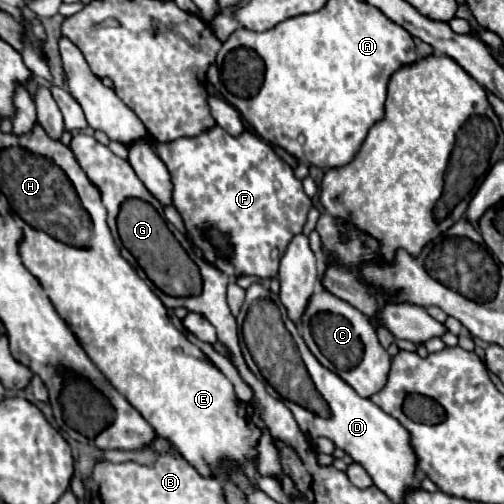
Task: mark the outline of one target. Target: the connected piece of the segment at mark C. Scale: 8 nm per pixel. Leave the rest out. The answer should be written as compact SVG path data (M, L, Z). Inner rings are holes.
M316 288L314 296L308 304L308 316L310 316L310 332L312 338L320 350L320 354L332 362L334 372L350 384L362 398L370 398L372 394L380 392L384 384L388 382L388 370L390 370L390 356L380 346L376 330L372 328L370 320L350 306L348 302L332 296L330 292Z

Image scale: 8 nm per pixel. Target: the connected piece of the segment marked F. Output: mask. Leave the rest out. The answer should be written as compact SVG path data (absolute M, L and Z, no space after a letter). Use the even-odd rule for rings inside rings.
M214 126L196 138L178 138L174 142L156 146L160 160L166 166L170 162L170 176L174 184L174 206L184 218L186 237L191 244L196 244L202 251L203 258L210 264L217 263L216 250L212 244L208 244L208 240L202 238L202 232L208 228L218 228L218 232L224 234L224 238L232 248L232 260L228 260L230 276L248 274L260 278L274 278L278 274L280 256L284 254L288 242L298 232L302 232L302 226L306 224L306 214L312 206L304 188L302 186L296 188L296 184L302 184L302 180L296 178L294 170L260 136L252 132L230 136L220 126Z

